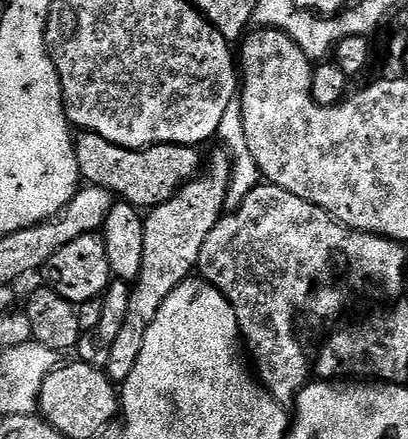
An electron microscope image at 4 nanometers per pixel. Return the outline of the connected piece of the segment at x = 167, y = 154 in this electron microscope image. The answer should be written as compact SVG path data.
M85 131L79 132L73 142L81 180L86 185L106 189L139 211L149 211L172 199L189 181L199 176L204 165L204 157L202 161L198 154L201 152L193 145L154 145L139 151L113 145L103 137Z

